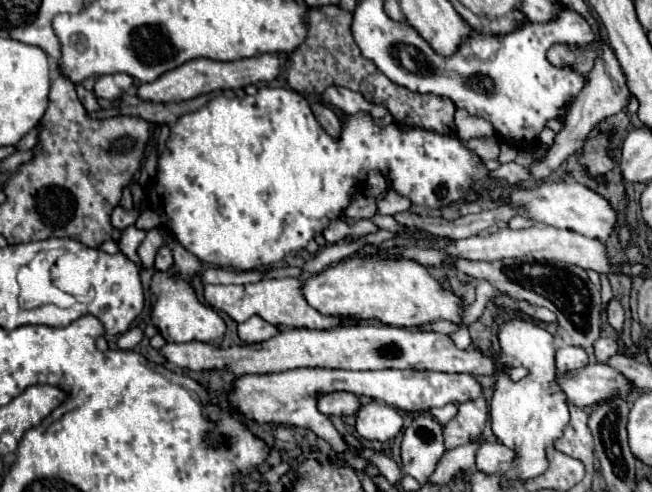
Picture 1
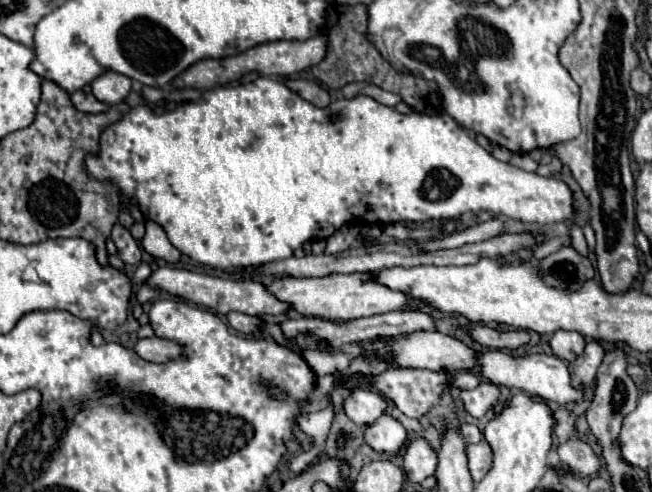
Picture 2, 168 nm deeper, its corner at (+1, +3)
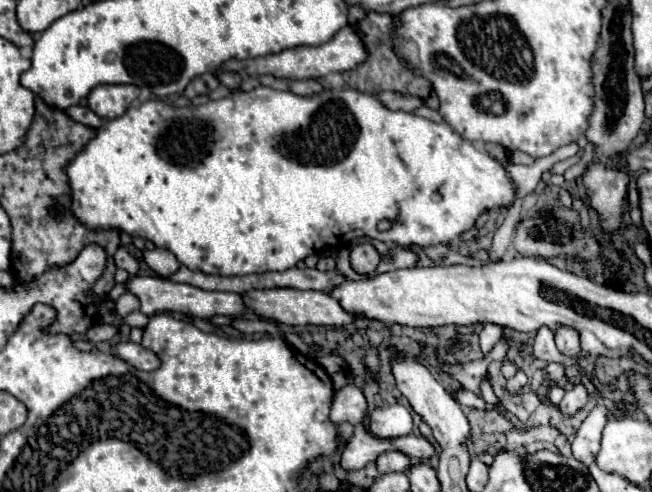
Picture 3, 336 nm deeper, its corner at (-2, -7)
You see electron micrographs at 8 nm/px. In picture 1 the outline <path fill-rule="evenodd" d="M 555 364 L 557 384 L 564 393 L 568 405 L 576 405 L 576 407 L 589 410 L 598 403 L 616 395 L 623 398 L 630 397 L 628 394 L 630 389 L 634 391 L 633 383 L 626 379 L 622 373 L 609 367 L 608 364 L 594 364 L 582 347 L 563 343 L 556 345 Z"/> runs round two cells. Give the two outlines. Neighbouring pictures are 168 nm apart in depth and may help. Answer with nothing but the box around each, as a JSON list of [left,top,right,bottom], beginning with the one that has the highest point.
[[555,345,591,372],[556,362,634,410]]

